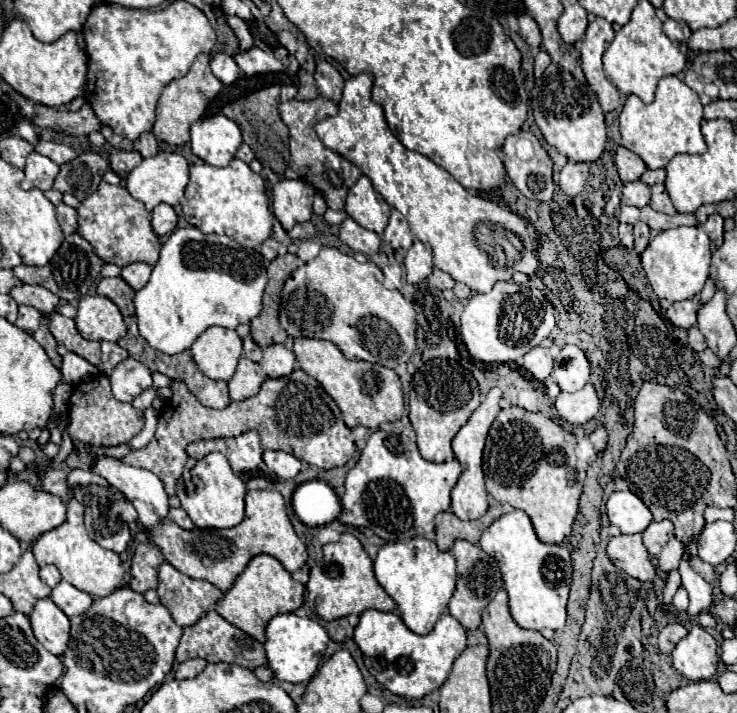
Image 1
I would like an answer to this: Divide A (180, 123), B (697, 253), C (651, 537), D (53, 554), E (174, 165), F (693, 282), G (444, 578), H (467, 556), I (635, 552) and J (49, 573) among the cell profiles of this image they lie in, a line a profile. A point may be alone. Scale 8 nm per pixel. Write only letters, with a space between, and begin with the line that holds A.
A
B F
C
D
E
G
H
I
J

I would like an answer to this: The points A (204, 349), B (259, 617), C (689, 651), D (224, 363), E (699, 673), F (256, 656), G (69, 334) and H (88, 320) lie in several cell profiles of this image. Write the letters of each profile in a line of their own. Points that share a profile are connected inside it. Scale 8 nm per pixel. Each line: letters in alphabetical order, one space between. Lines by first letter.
A D
B
C E
F
G
H

